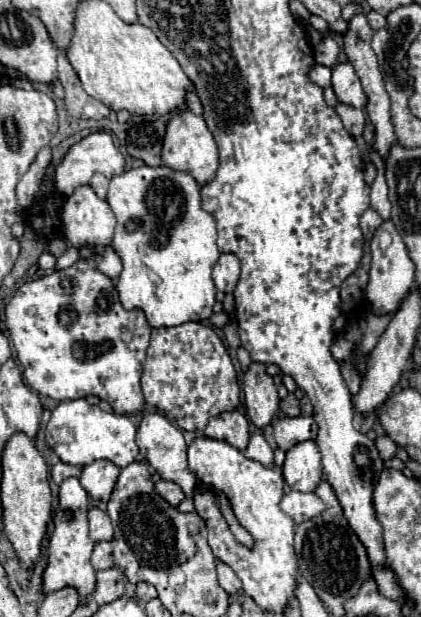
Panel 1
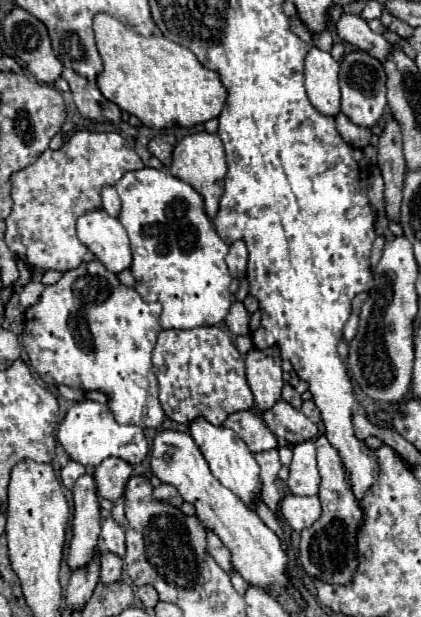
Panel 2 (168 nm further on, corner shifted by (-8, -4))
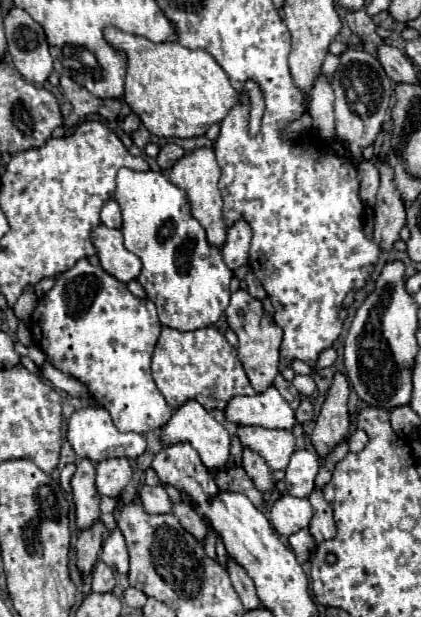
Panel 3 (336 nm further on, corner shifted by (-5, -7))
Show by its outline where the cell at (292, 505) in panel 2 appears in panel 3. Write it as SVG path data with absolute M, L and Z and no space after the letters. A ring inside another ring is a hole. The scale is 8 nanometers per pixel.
M290 494L280 496L270 510L270 522L280 536L292 536L308 528L312 516L314 512L308 498L294 498Z

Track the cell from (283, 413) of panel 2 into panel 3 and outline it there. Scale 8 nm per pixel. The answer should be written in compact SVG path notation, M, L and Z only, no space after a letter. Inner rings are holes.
M268 388L264 394L256 396L236 396L226 408L226 418L232 424L262 426L268 430L292 430L296 426L296 416L290 404L276 392Z

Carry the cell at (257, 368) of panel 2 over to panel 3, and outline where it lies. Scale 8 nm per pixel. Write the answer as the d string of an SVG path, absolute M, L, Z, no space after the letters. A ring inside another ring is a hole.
M238 290L232 294L230 306L226 308L226 320L228 320L228 326L238 336L238 358L246 370L246 376L252 388L258 394L266 392L278 374L278 350L282 342L282 330L272 322L270 316L264 314L260 300L250 298L246 290Z

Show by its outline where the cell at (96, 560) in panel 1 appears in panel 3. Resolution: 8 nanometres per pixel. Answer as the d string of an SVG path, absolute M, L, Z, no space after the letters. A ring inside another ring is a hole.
M98 560L92 572L92 592L104 594L104 592L110 592L112 588L114 588L114 572L108 564Z

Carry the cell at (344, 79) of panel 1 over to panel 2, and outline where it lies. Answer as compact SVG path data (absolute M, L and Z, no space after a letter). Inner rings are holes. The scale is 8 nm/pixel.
M351 51L341 59L341 71L339 71L339 83L341 83L341 113L347 115L349 121L353 121L359 127L371 129L383 115L387 107L385 97L385 71L383 63L375 57L371 57L365 51Z

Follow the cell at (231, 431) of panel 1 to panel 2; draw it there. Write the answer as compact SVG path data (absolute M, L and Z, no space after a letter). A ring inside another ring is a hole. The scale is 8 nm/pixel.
M251 411L231 413L231 417L227 417L227 421L223 425L229 427L229 429L233 429L245 441L245 445L249 447L251 453L269 451L269 449L277 449L279 447L277 437Z

